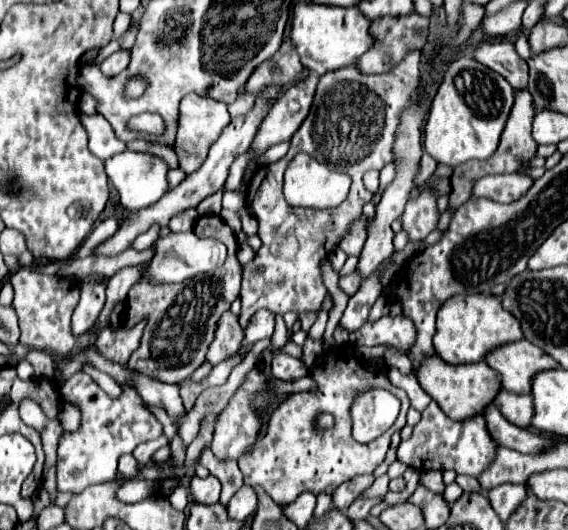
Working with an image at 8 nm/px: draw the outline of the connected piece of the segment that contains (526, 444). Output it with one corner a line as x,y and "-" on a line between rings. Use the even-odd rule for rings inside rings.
494,406
486,408
484,418
488,424
490,436
494,436
494,440
498,440
498,446
506,446
506,448
512,448
512,450
518,450
524,454
536,454
552,444
550,438
544,438
540,434
534,434
530,430
510,424

